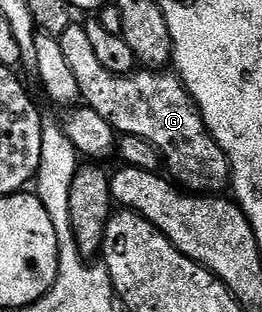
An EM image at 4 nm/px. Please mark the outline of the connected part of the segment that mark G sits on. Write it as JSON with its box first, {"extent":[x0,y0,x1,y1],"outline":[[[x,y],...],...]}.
{"extent":[59,24,232,196],"outline":[[[80,24],[66,28],[66,32],[62,32],[59,40],[62,44],[62,52],[66,56],[66,64],[70,64],[70,69],[74,71],[74,76],[78,80],[80,97],[87,109],[98,112],[98,116],[102,116],[102,120],[109,122],[117,135],[129,134],[149,142],[159,153],[166,167],[167,177],[177,187],[201,196],[216,196],[229,189],[232,170],[228,167],[226,152],[212,139],[212,133],[208,131],[199,108],[196,107],[191,94],[175,73],[153,72],[147,68],[137,69],[128,76],[106,72],[106,68],[102,68],[102,64],[98,64],[98,60],[94,57],[94,48],[90,48],[90,40],[86,36],[83,25]]]}

